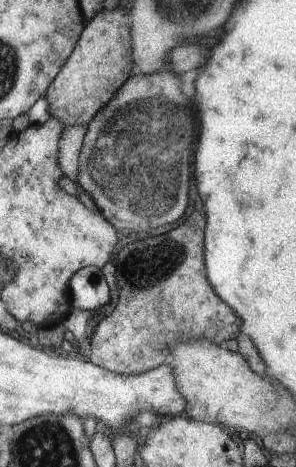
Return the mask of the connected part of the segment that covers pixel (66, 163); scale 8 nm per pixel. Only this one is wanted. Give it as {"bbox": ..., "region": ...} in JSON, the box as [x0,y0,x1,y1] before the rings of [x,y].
{"bbox":[59,124,86,182],"region":[[[74,124],[74,126],[67,126],[64,127],[63,137],[59,142],[60,168],[63,174],[74,182],[78,180],[79,154],[86,133],[86,125]]]}

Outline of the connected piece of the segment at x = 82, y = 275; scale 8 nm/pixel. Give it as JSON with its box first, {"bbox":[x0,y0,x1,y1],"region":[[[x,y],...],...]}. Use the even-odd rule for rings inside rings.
{"bbox":[71,265,110,311],"region":[[[88,265],[71,278],[72,306],[83,311],[100,311],[110,300],[108,282],[100,268]]]}

